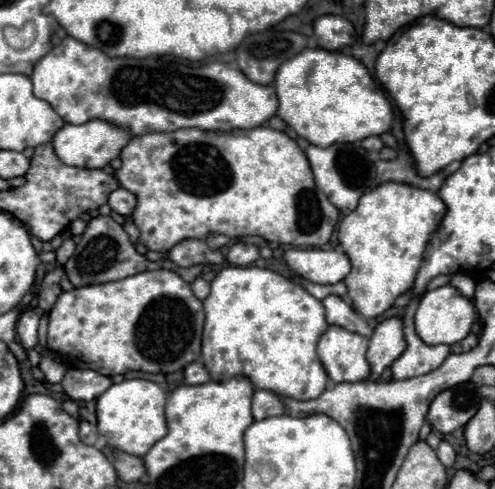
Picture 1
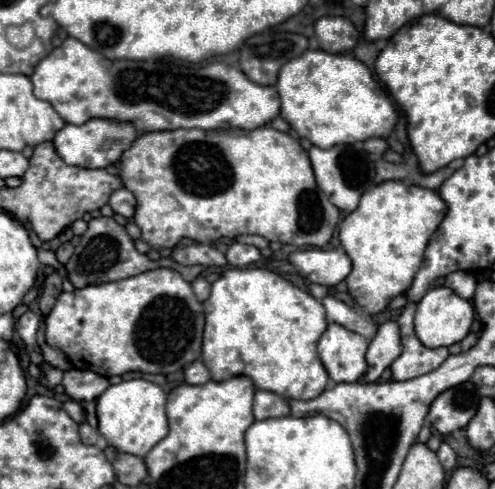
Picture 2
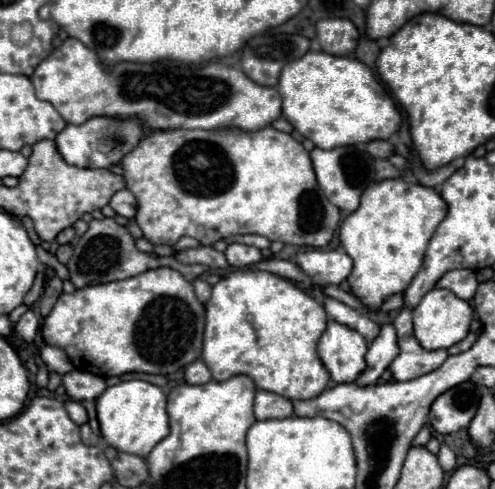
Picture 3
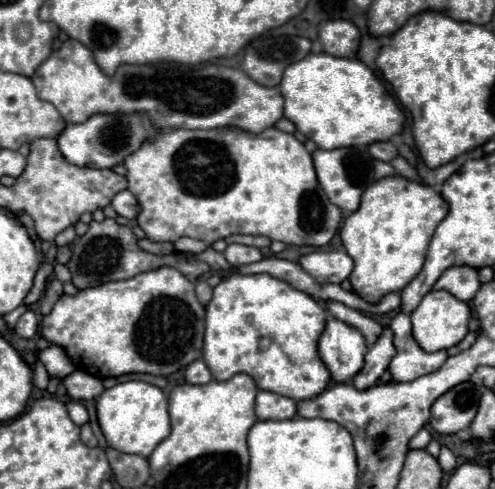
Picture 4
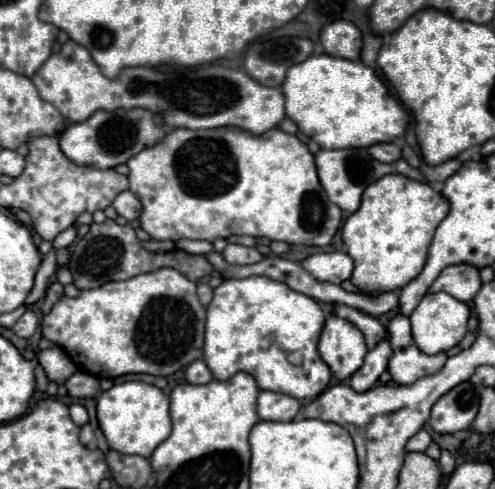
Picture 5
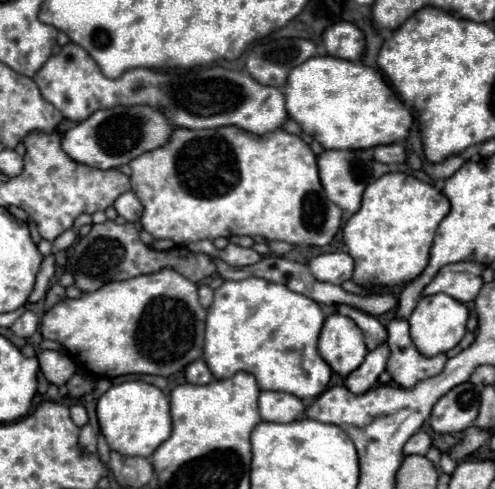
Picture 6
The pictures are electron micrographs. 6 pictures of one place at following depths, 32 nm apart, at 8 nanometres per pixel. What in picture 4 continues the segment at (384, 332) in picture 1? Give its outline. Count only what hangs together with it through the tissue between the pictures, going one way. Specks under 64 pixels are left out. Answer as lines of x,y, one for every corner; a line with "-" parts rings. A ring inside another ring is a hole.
390,326
384,328
380,340
376,340
376,344
368,350
366,354
366,364
364,368
358,372
358,376
352,380
352,384
360,390
370,388
378,382
378,378
382,376
382,372
388,368
390,360
394,358
396,348
394,348
394,334
390,330

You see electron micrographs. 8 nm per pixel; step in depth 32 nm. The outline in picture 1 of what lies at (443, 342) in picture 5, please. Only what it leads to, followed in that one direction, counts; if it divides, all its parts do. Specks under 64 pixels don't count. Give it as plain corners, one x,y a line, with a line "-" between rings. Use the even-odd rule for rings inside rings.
446,284
446,286
440,286
436,290
430,290
422,296
420,306
416,310
414,324
416,324
418,336
426,344
432,344
432,346
434,344
456,344
468,336
474,318
476,318
476,310
474,310
472,300
464,298
458,292
458,288
454,288
452,284

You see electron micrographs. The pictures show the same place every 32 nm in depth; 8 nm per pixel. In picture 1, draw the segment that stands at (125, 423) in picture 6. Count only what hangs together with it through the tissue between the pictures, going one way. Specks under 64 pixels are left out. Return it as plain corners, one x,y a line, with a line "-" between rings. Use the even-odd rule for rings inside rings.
122,380
120,384
112,384
96,404
96,416
98,416
98,432
106,438
108,446
134,454
144,456
156,440
164,438
166,420
164,420
164,400
166,392
150,380

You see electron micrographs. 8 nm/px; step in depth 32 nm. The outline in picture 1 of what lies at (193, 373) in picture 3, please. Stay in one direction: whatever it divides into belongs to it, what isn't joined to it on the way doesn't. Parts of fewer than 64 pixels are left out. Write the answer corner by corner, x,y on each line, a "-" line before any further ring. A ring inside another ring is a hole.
196,360
196,362
192,362
184,368
184,380
188,384
204,384
204,382
210,380
210,374
204,368
204,364
200,360

